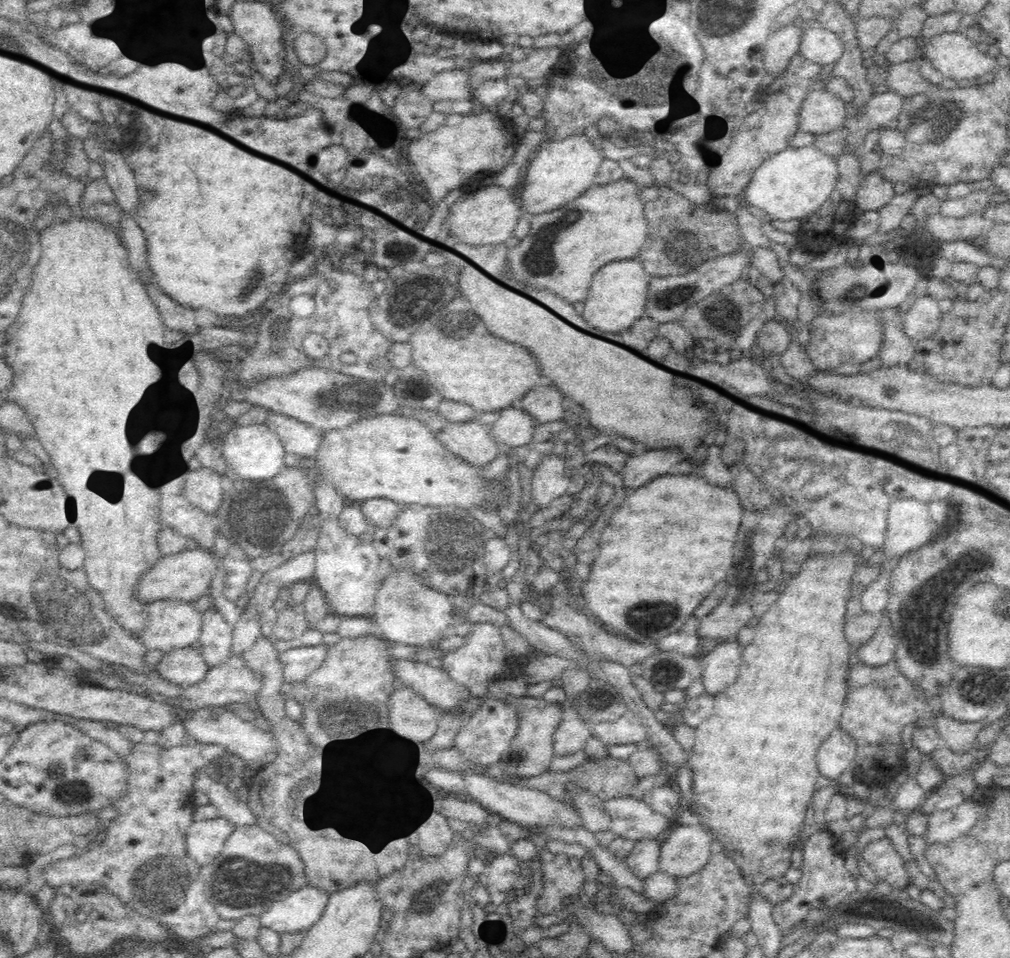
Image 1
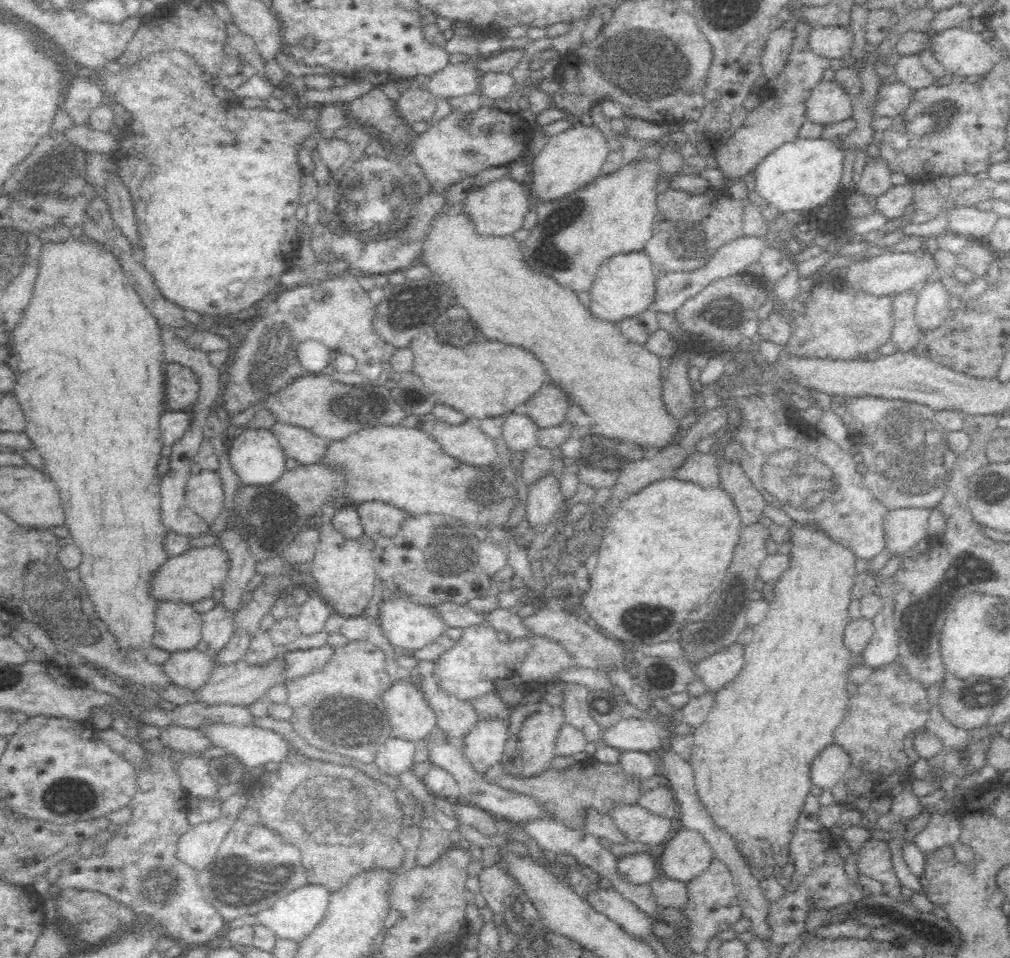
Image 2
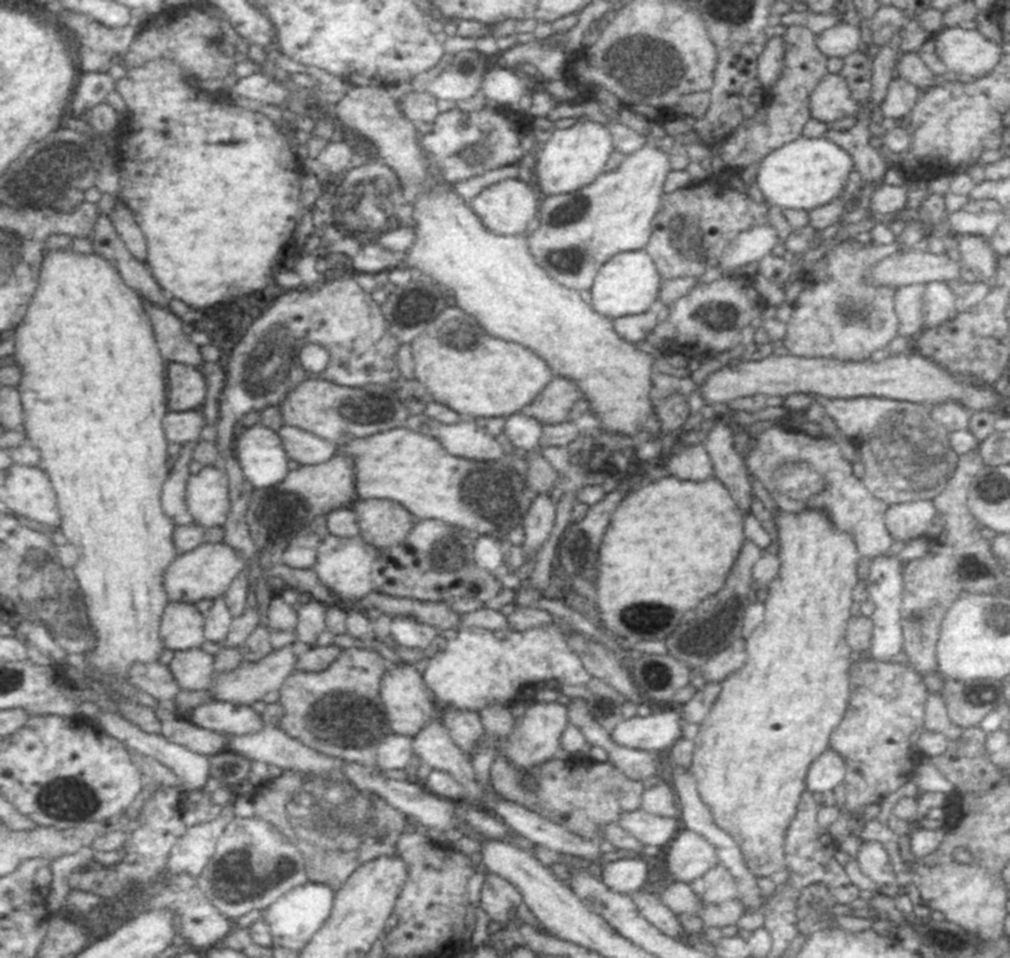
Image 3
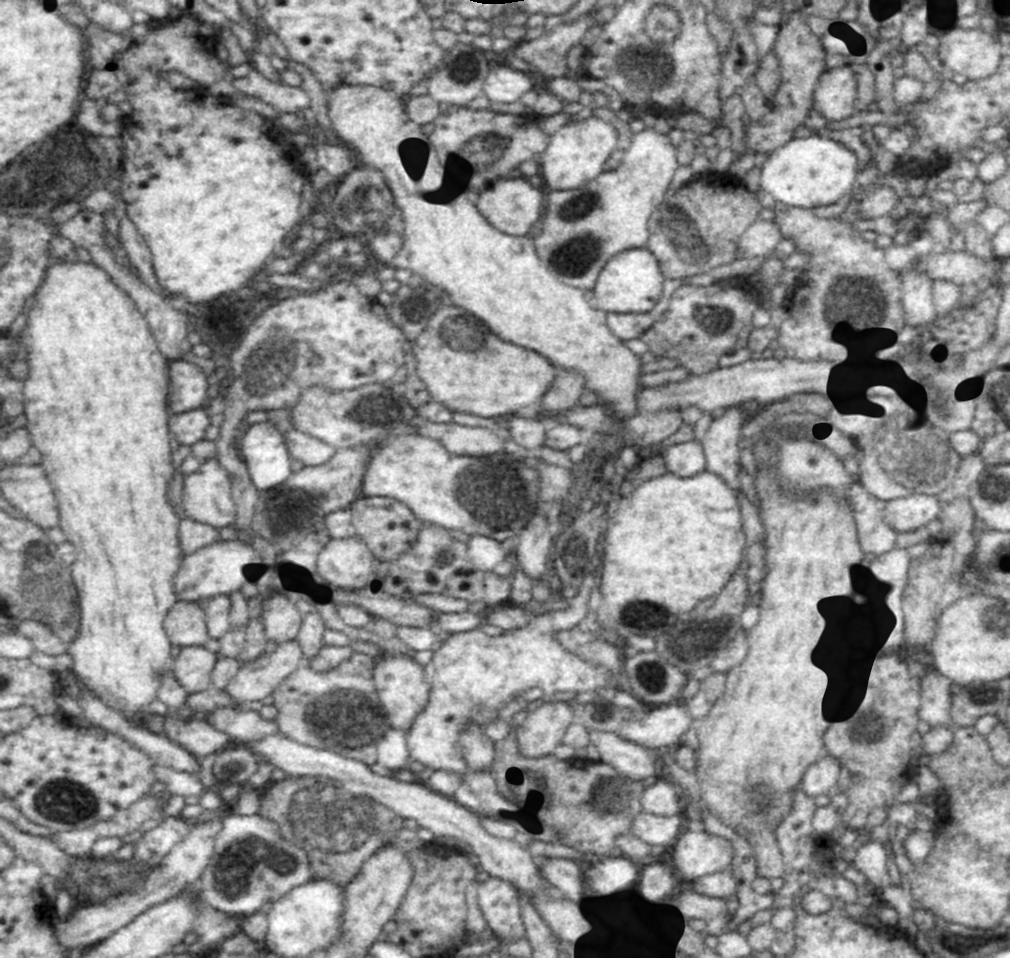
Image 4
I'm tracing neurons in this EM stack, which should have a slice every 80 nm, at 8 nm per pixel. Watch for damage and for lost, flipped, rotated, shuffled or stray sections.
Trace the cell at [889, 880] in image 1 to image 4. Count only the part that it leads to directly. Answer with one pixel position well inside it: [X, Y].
[871, 859]

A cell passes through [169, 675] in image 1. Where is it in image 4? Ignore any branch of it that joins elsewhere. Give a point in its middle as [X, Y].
[194, 668]

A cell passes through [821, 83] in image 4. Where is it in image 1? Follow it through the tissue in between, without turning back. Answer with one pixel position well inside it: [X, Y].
[821, 112]

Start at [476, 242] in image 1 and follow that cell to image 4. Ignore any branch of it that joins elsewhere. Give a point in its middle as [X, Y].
[512, 205]

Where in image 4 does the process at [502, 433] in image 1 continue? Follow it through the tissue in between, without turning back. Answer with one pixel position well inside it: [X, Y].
[528, 434]

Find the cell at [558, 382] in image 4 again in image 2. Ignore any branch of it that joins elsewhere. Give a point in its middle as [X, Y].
[549, 407]

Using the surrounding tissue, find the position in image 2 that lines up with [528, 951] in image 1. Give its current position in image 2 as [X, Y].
[527, 953]

